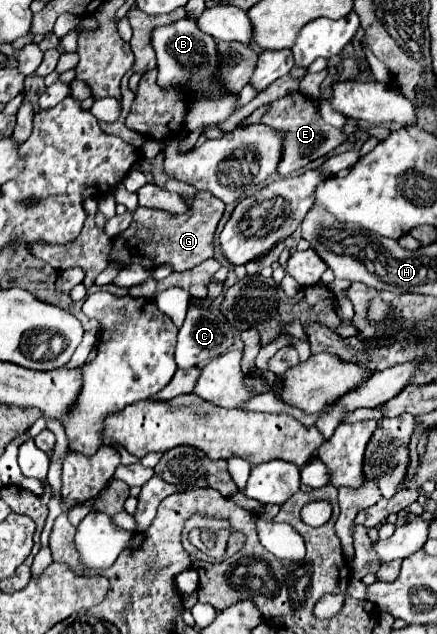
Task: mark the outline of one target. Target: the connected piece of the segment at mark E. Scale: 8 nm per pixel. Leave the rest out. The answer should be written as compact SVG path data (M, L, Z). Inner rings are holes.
M291 93L283 99L273 101L269 113L261 119L261 123L285 133L283 157L281 157L281 163L279 163L279 169L277 169L281 175L291 175L291 173L303 169L305 165L309 165L311 161L315 161L319 157L325 157L337 145L341 145L347 137L341 129L335 129L335 127L327 125L317 113L317 101L305 97L303 93Z

